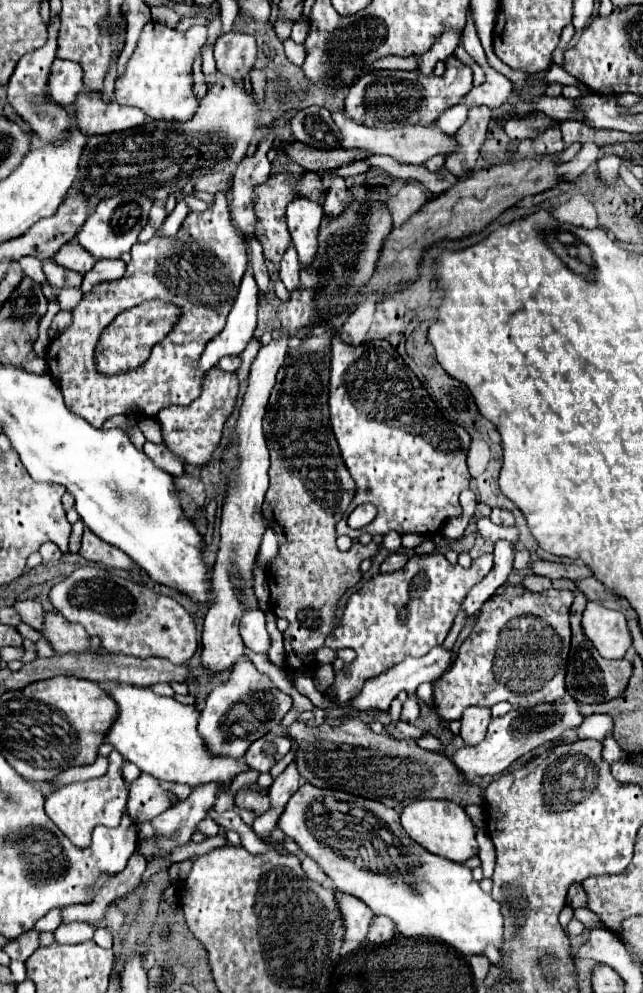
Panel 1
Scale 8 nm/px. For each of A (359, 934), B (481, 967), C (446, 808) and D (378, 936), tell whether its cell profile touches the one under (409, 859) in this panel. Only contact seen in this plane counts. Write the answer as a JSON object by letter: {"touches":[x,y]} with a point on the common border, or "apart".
{"A":{"touches":[358,898]},"B":{"touches":[475,955]},"C":{"touches":[423,846]},"D":{"touches":[391,919]}}

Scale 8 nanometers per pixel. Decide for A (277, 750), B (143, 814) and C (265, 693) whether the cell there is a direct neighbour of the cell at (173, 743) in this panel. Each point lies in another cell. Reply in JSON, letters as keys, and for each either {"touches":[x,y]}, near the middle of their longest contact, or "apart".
{"A":{"touches":[245,763]},"B":{"touches":[150,775]},"C":{"touches":[205,744]}}

